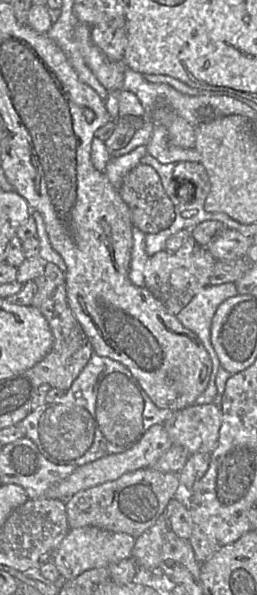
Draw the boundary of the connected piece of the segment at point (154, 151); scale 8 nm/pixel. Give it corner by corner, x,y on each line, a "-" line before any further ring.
155,124
151,137
146,144
147,154
162,164
178,162
200,162
200,154
195,149
185,149
172,145
168,139
167,129

